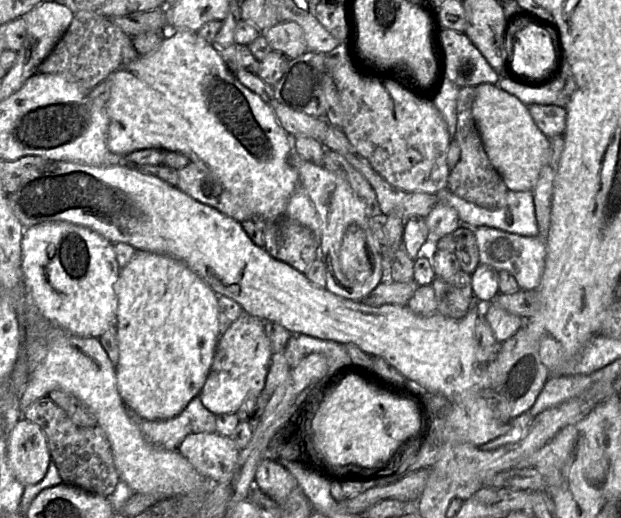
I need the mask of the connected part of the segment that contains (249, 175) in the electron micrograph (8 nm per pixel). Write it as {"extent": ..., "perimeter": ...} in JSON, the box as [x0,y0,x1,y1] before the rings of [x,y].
{"extent":[105,30,300,223],"perimeter":[[[170,30],[157,50],[123,65],[107,80],[110,92],[105,110],[110,151],[122,156],[146,148],[180,152],[191,161],[203,162],[252,212],[252,220],[265,223],[285,217],[288,201],[300,186],[291,138],[279,124],[272,108],[236,79],[220,54],[197,32]]]}

